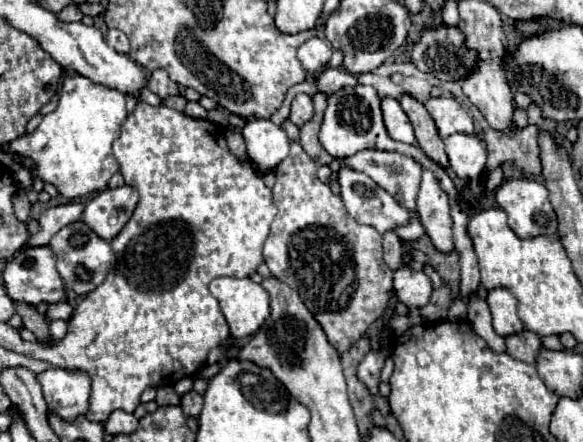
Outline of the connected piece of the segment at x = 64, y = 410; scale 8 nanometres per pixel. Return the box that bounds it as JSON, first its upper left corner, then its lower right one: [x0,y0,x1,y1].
[37,369,91,421]

